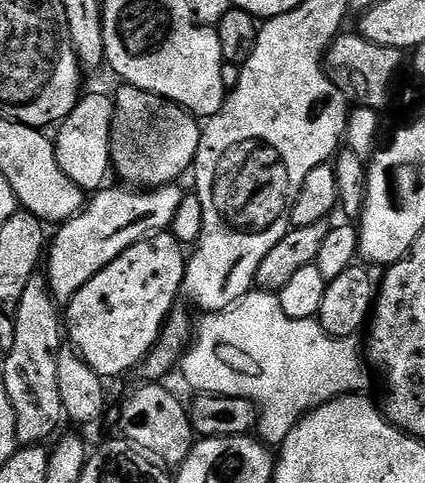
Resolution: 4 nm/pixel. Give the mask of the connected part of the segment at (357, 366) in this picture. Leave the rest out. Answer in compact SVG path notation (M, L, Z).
M253 290L231 308L199 318L200 325L195 325L194 339L178 365L179 371L184 371L185 382L196 394L242 398L256 405L258 436L269 446L283 444L299 420L318 406L337 400L340 396L363 393L368 384L368 376L364 373L366 360L361 345L359 348L355 339L343 340L326 334L319 319L286 318L280 297L275 292Z

